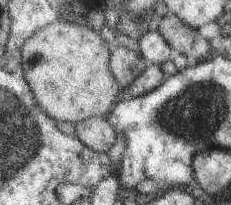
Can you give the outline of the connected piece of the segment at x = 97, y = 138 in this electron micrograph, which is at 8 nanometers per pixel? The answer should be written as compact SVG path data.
M93 116L74 126L73 136L96 152L109 151L117 139L117 133L106 117Z

